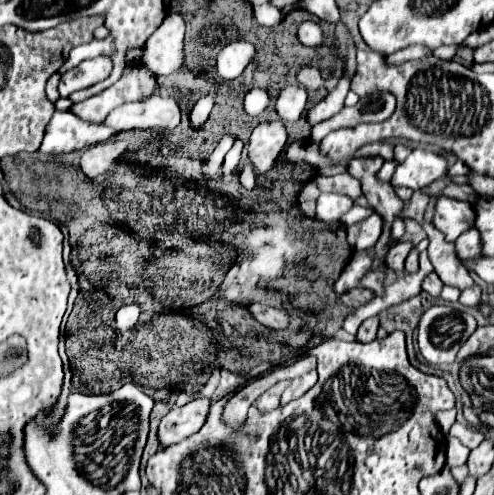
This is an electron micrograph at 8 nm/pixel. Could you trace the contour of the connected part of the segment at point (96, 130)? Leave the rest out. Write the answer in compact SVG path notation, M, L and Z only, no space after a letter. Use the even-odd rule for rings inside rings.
M54 112L52 120L46 126L46 134L40 146L44 154L68 154L92 144L108 140L114 130L106 126L92 126L72 116L72 112Z

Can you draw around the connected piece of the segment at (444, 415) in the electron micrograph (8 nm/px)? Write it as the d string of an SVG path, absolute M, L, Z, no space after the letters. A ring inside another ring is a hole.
M454 408L436 414L436 424L442 428L442 432L448 432L448 428L454 424L454 420L456 420L456 410Z

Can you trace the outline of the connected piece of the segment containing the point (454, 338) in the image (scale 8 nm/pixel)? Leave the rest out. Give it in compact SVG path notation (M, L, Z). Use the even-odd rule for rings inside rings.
M436 304L428 308L418 324L418 346L426 362L430 364L452 364L460 346L468 340L468 336L478 328L476 318L458 304Z

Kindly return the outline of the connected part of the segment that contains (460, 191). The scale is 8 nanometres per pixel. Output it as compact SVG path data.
M450 184L450 186L444 188L442 194L452 196L452 198L456 198L456 200L468 200L468 202L472 202L472 204L474 204L474 198L478 196L478 194L474 192L474 188L468 186L468 184Z

